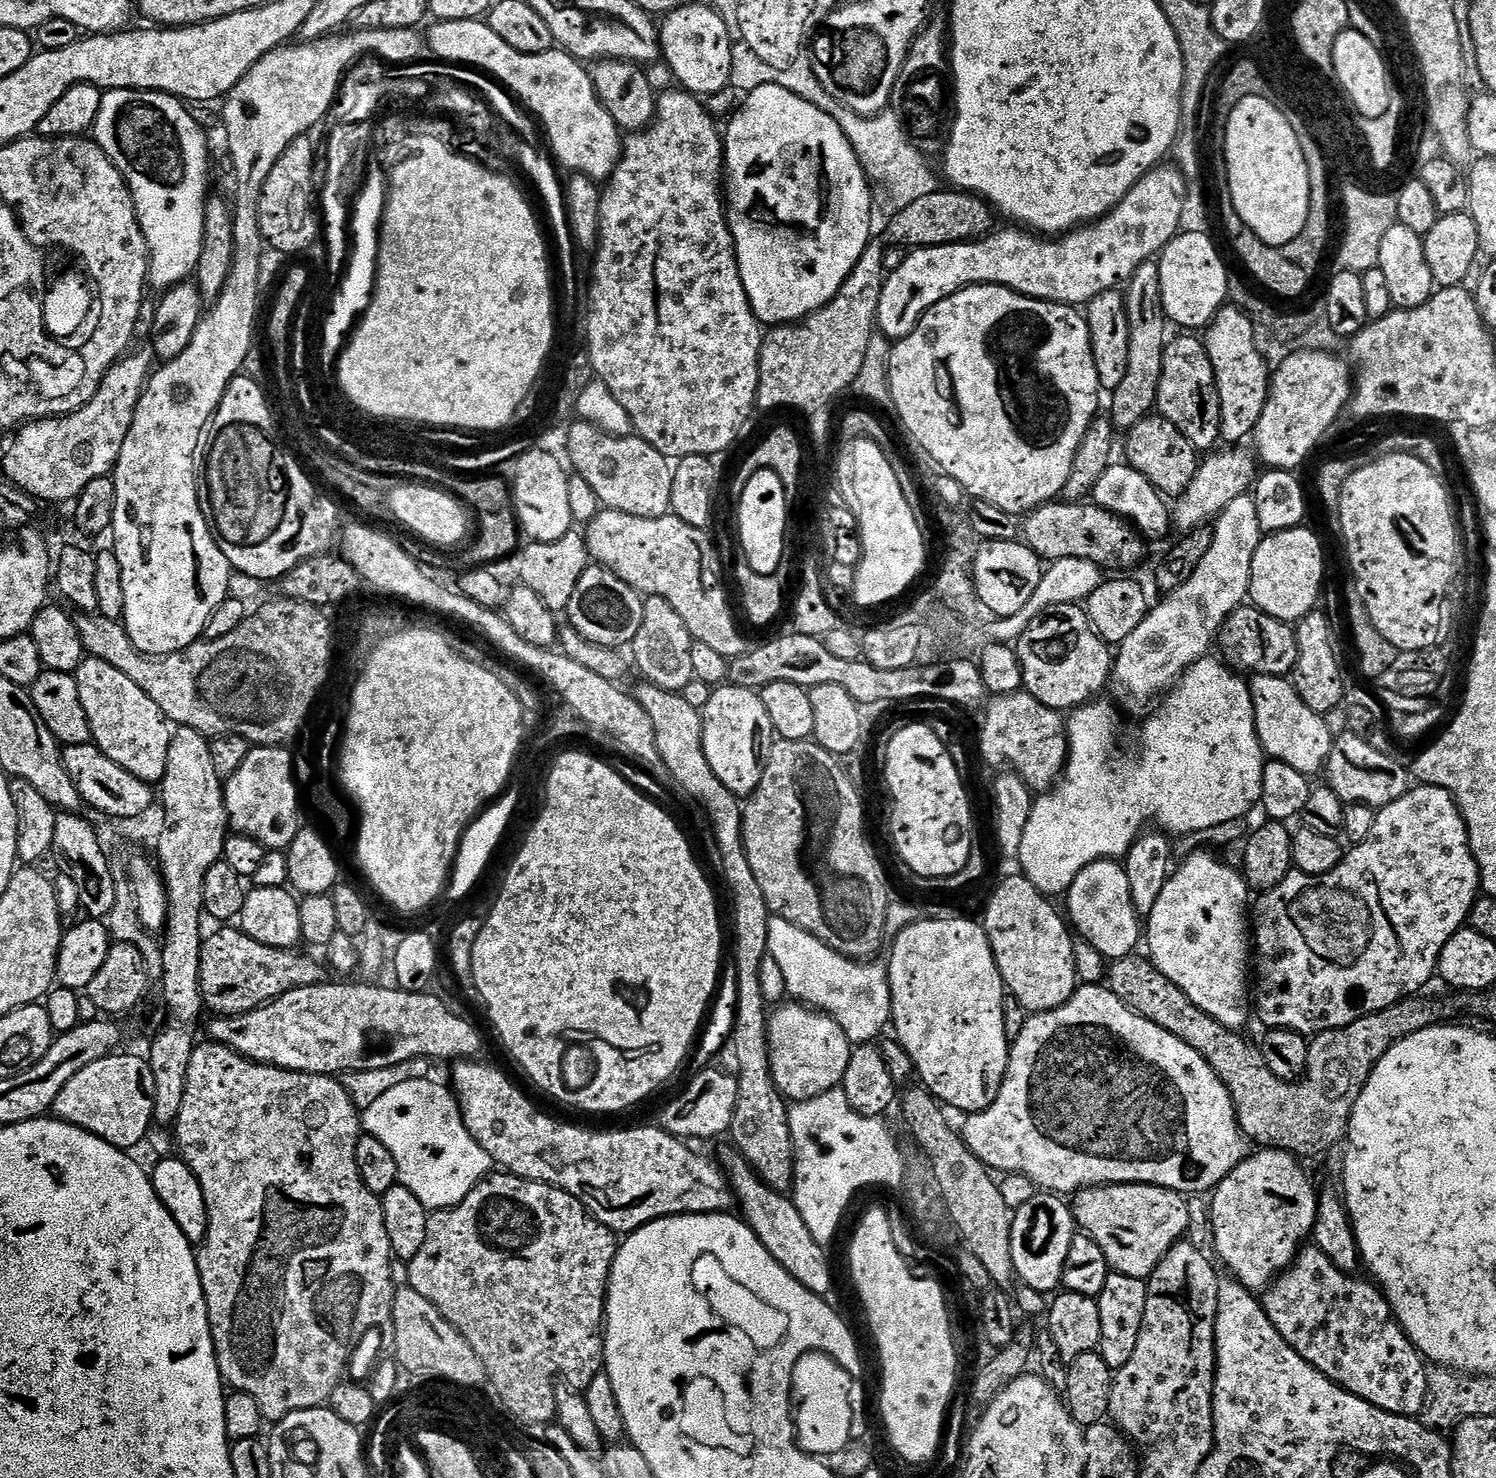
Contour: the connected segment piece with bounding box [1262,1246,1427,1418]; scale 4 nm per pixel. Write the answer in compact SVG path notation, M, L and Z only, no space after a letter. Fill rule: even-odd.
M1305 1246L1292 1265L1281 1272L1263 1293L1264 1313L1270 1318L1274 1330L1282 1334L1284 1341L1299 1356L1306 1358L1310 1366L1326 1374L1330 1382L1390 1414L1419 1417L1427 1396L1426 1360L1393 1316L1383 1291L1375 1283L1367 1284L1360 1278L1359 1275L1338 1270L1338 1266L1334 1266L1334 1262L1330 1262L1322 1250Z

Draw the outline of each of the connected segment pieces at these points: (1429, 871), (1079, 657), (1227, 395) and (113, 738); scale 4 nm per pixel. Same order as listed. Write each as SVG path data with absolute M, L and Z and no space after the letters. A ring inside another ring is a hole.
M1420 784L1409 787L1402 798L1390 802L1379 809L1374 822L1374 830L1370 830L1370 838L1366 842L1349 847L1344 859L1334 870L1321 876L1307 876L1295 870L1289 872L1274 890L1263 893L1254 904L1254 1012L1260 1015L1265 1029L1285 1028L1305 1034L1328 1032L1332 1028L1341 1028L1355 1020L1361 1020L1375 1012L1386 1010L1392 1004L1399 1004L1405 998L1417 995L1419 988L1428 984L1431 976L1438 972L1440 955L1450 942L1455 932L1465 927L1468 915L1472 913L1474 902L1478 898L1480 887L1480 871L1476 865L1474 854L1470 850L1466 822L1460 813L1456 800L1446 790L1433 784Z
M1080 604L1050 606L1016 641L1016 653L1024 675L1023 691L1057 710L1075 710L1099 697L1114 676L1114 652L1092 629Z
M1225 306L1217 312L1214 323L1207 329L1206 343L1210 362L1216 371L1216 385L1220 391L1220 434L1225 441L1228 439L1229 445L1236 446L1255 433L1258 418L1262 418L1262 410L1268 401L1270 364L1260 352L1260 345L1256 342L1256 329L1253 328L1251 320L1235 306Z
M86 658L74 675L82 698L82 710L86 710L86 718L90 722L91 743L97 744L106 758L118 762L122 770L130 770L134 778L153 786L159 785L166 774L174 732L150 694L135 682L130 682L122 670L114 670L114 666L105 660Z

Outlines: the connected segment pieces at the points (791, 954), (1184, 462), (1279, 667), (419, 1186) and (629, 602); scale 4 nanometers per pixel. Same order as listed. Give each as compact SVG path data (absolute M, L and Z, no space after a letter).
M771 915L767 924L768 953L778 963L787 984L787 995L799 1003L813 1006L833 1016L854 1046L873 1043L892 1018L892 995L890 994L888 968L885 961L857 961L840 955L808 931L794 926L785 919Z
M1149 414L1142 417L1123 438L1123 459L1134 470L1138 470L1139 474L1144 474L1161 496L1179 498L1188 489L1190 482L1194 482L1194 474L1199 470L1201 462L1198 449L1165 416Z
M1244 604L1228 616L1218 637L1221 657L1228 666L1239 673L1249 675L1291 675L1297 664L1296 631L1281 620L1270 618L1255 605Z
M432 1078L402 1082L402 1086L394 1086L394 1090L382 1094L378 1102L363 1109L362 1128L367 1135L378 1138L378 1142L382 1142L390 1154L394 1154L394 1162L398 1162L399 1184L406 1186L406 1190L410 1190L410 1194L414 1194L414 1198L418 1198L418 1202L430 1210L458 1206L466 1194L470 1194L470 1190L474 1190L474 1186L478 1186L494 1168L490 1154L486 1154L470 1130L466 1130L460 1102L453 1089L435 1084Z
M590 566L578 578L578 586L574 586L574 594L570 597L566 609L567 623L582 638L594 642L598 646L615 648L617 650L631 645L632 640L638 634L642 626L642 610L644 609L645 597L634 590L618 574L614 574L609 568Z

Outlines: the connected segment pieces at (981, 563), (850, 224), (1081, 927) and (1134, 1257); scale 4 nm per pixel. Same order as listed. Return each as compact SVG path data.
M989 540L981 543L975 549L976 560L973 562L973 580L976 583L977 598L979 603L985 608L988 607L993 617L999 618L1018 614L1022 606L1026 606L1026 601L1034 595L1034 590L1038 590L1038 582L1042 571L1042 561L1027 544L1017 540Z
M758 84L751 91L752 93L748 97L744 96L739 107L732 112L727 121L728 132L726 128L722 136L726 165L726 215L728 229L731 230L732 240L736 244L736 261L740 267L742 286L746 290L752 312L761 325L771 328L801 321L835 298L872 237L870 226L872 208L874 212L874 194L860 159L857 158L856 152L850 146L849 139L842 132L842 128L838 126L838 122L830 118L830 114L818 110L818 106L806 102L806 98L798 98L798 94L790 94L790 90L777 84Z
M1099 860L1086 866L1068 887L1066 899L1066 916L1075 935L1094 946L1094 950L1098 950L1105 961L1121 960L1137 951L1136 943L1142 940L1142 918L1134 910L1130 882L1126 878L1123 863Z
M1099 1184L1097 1188L1084 1188L1075 1193L1073 1200L1076 1201L1071 1201L1070 1207L1077 1229L1102 1246L1102 1254L1106 1254L1109 1269L1143 1281L1147 1281L1170 1249L1185 1239L1184 1231L1192 1220L1188 1204L1184 1201L1187 1199L1181 1193L1153 1184Z

